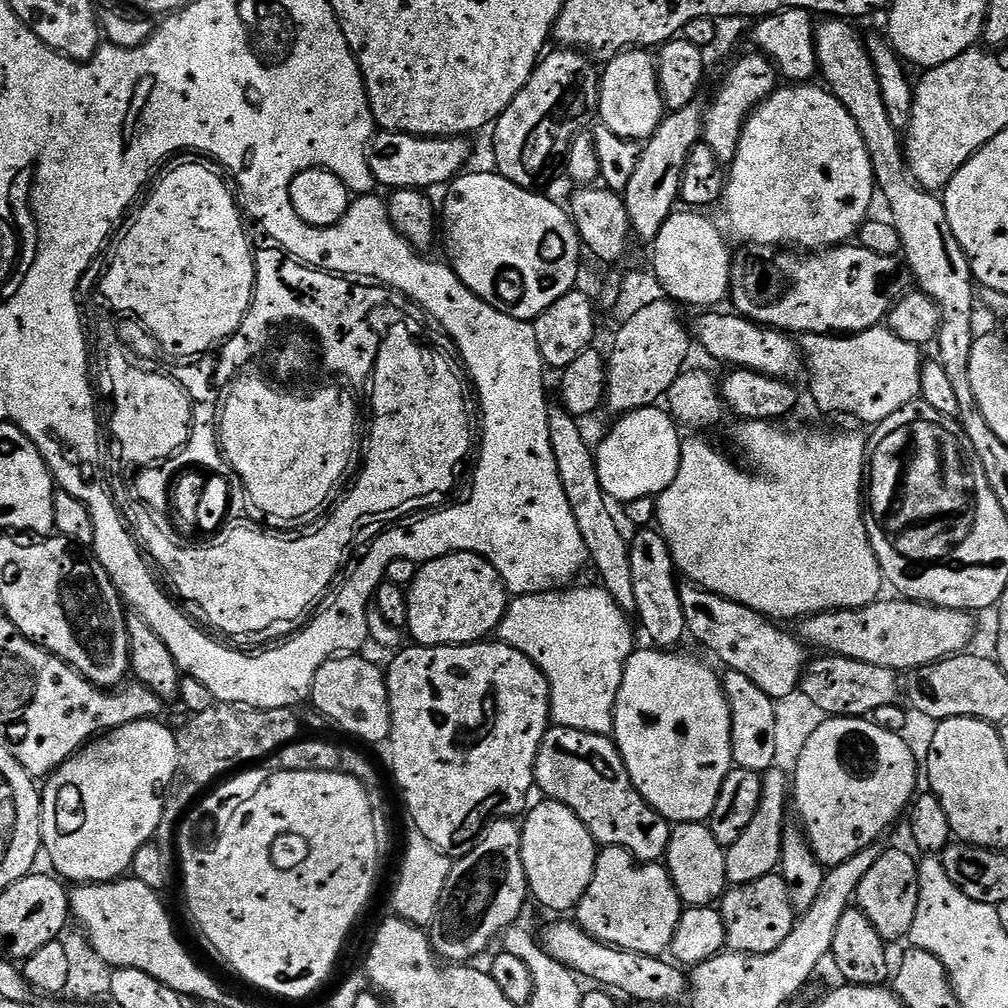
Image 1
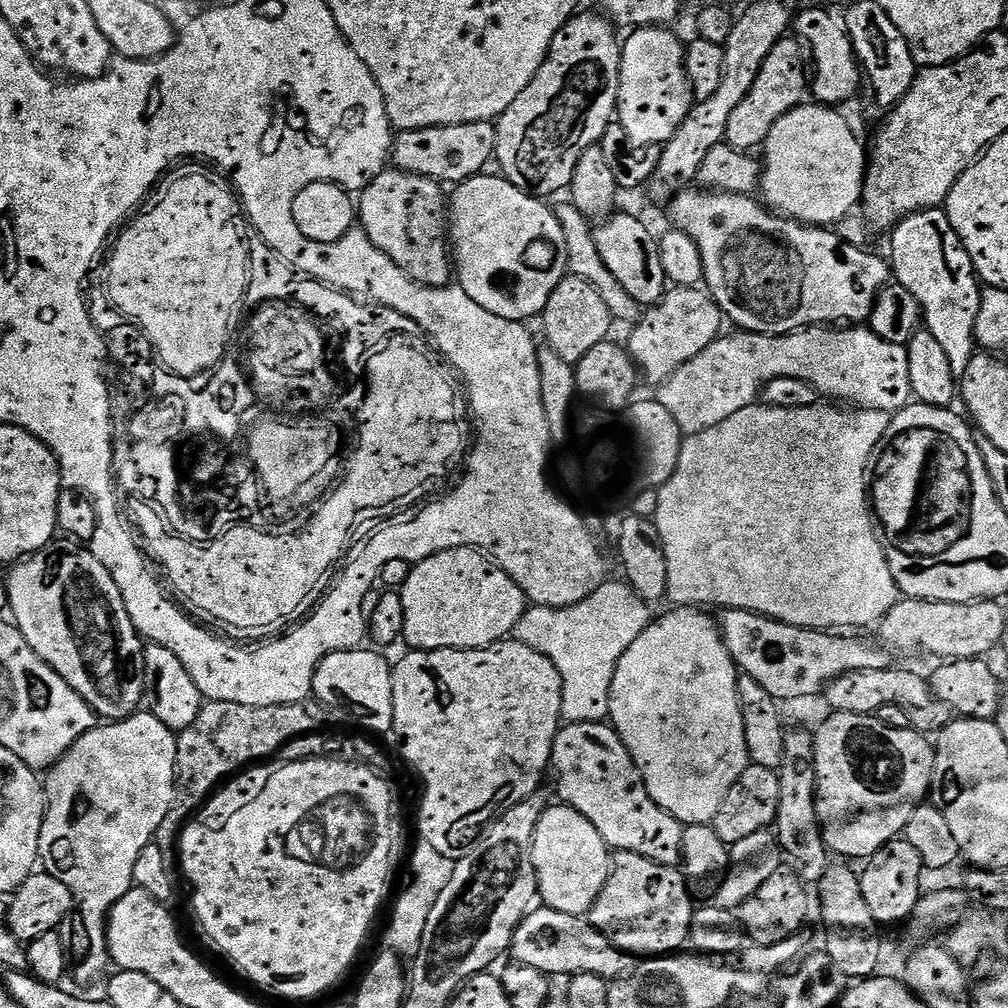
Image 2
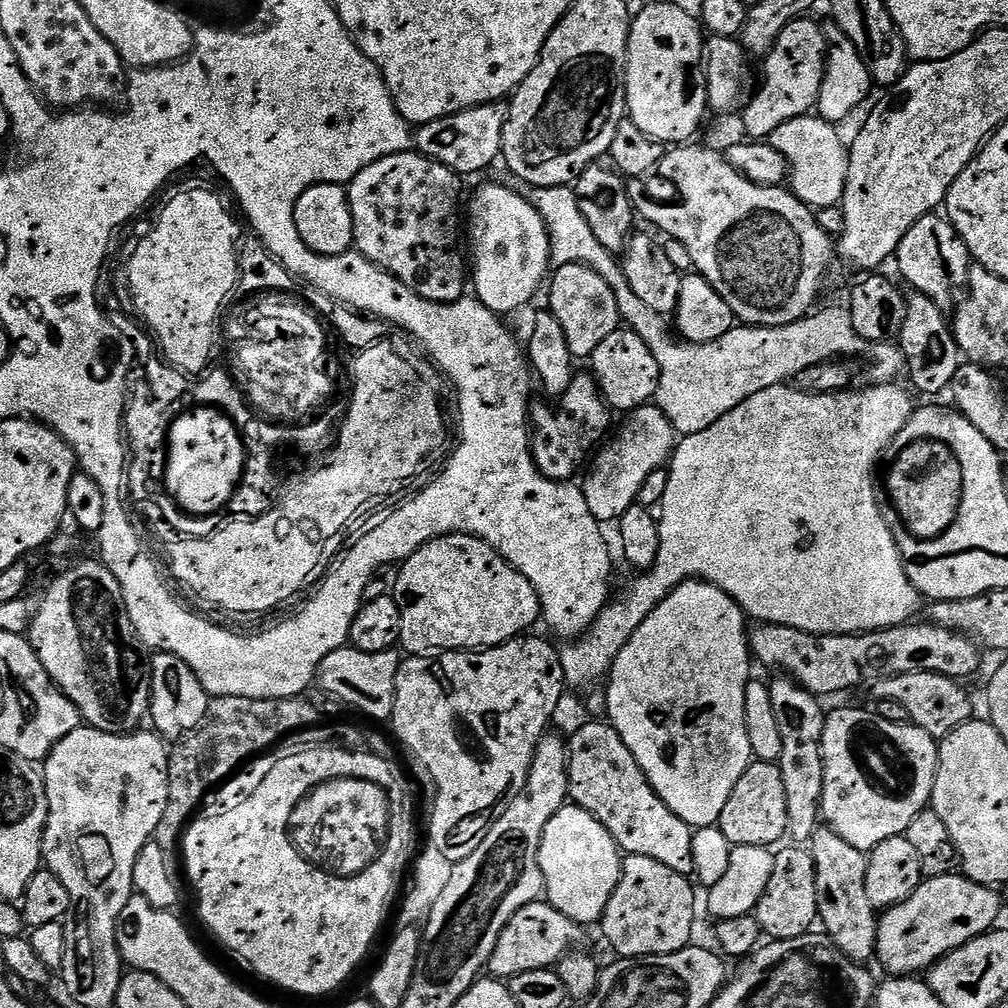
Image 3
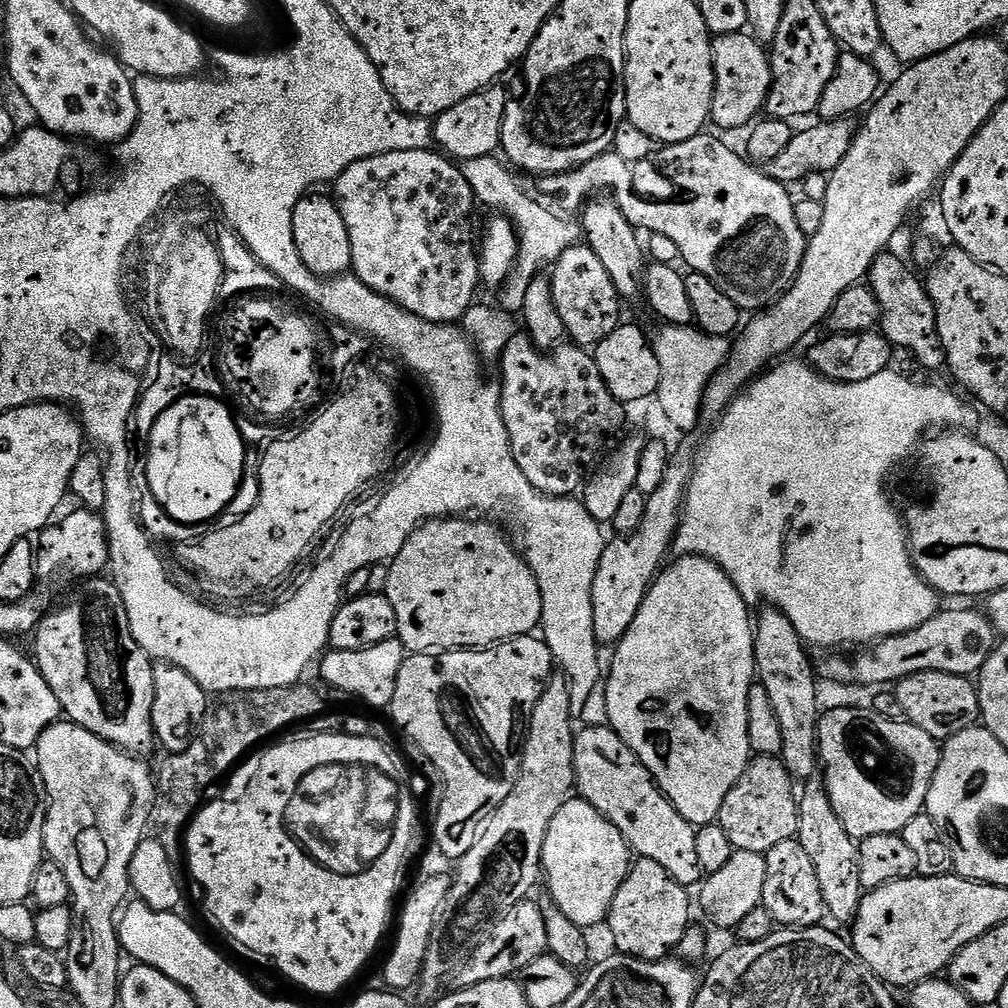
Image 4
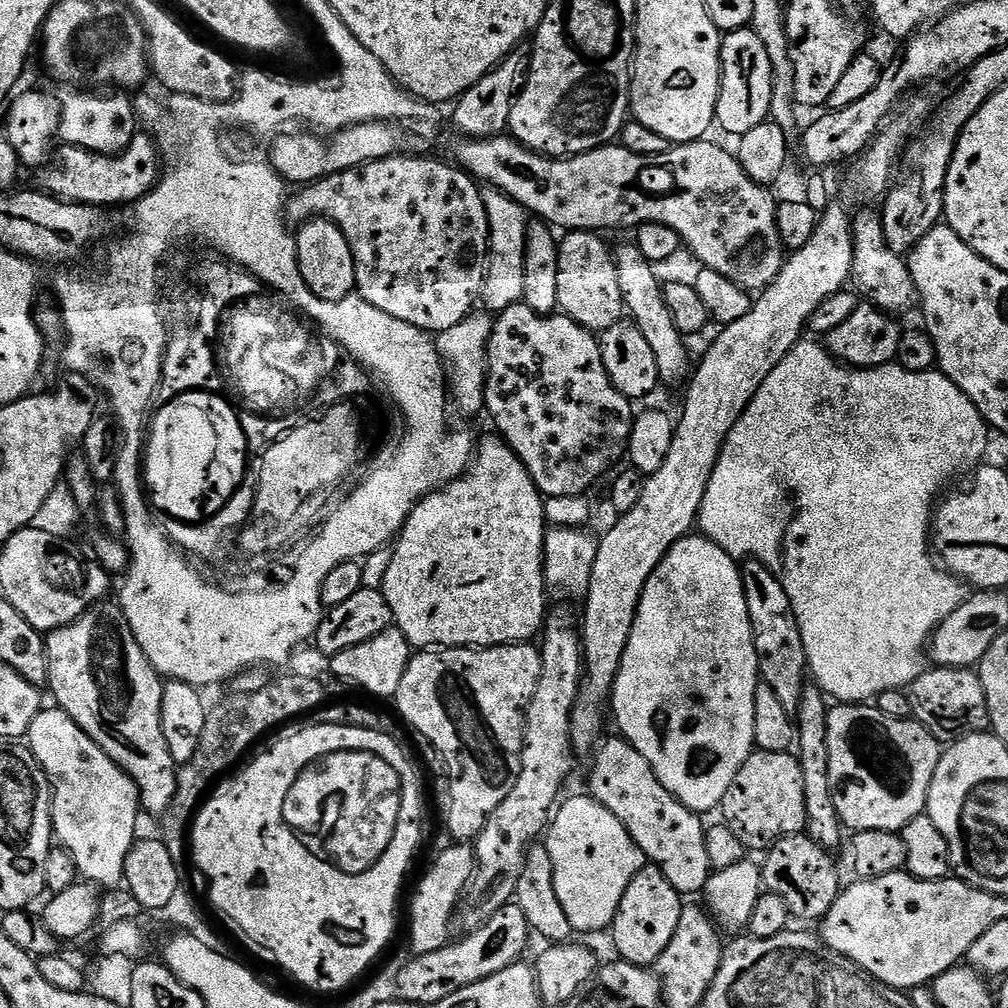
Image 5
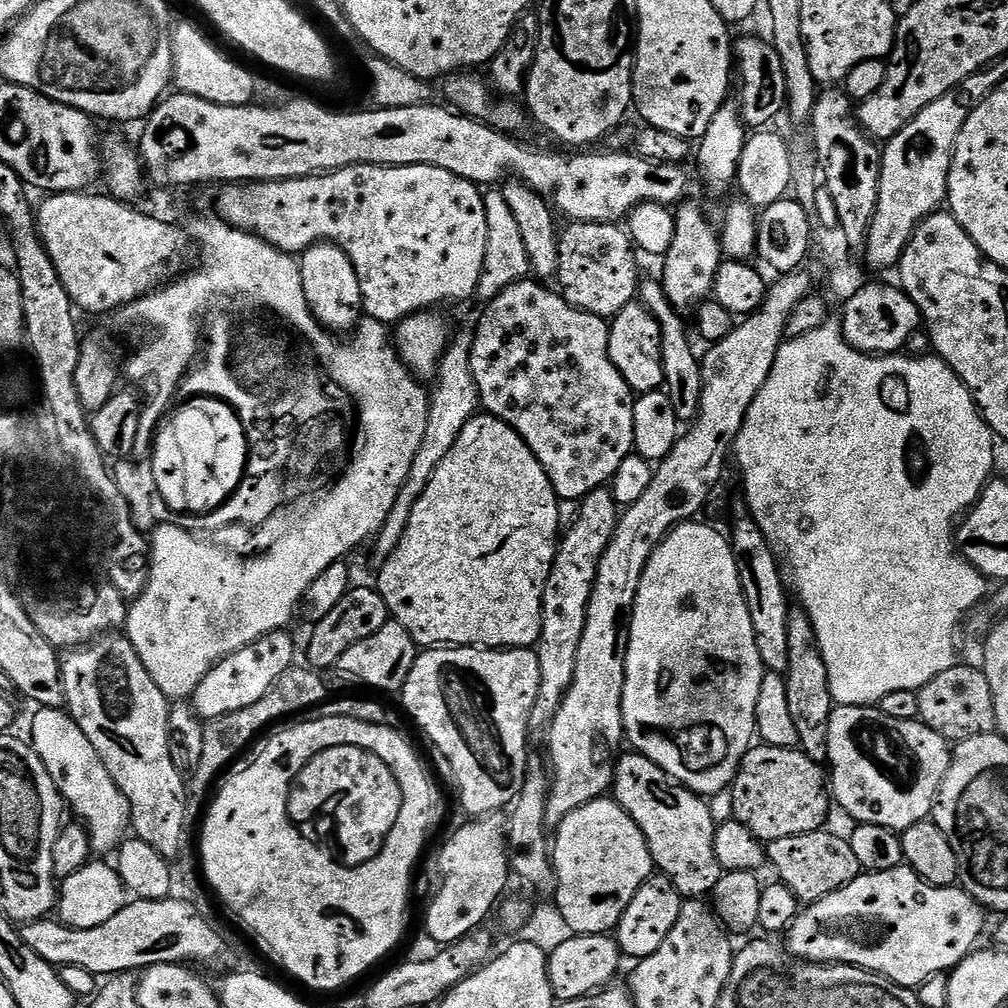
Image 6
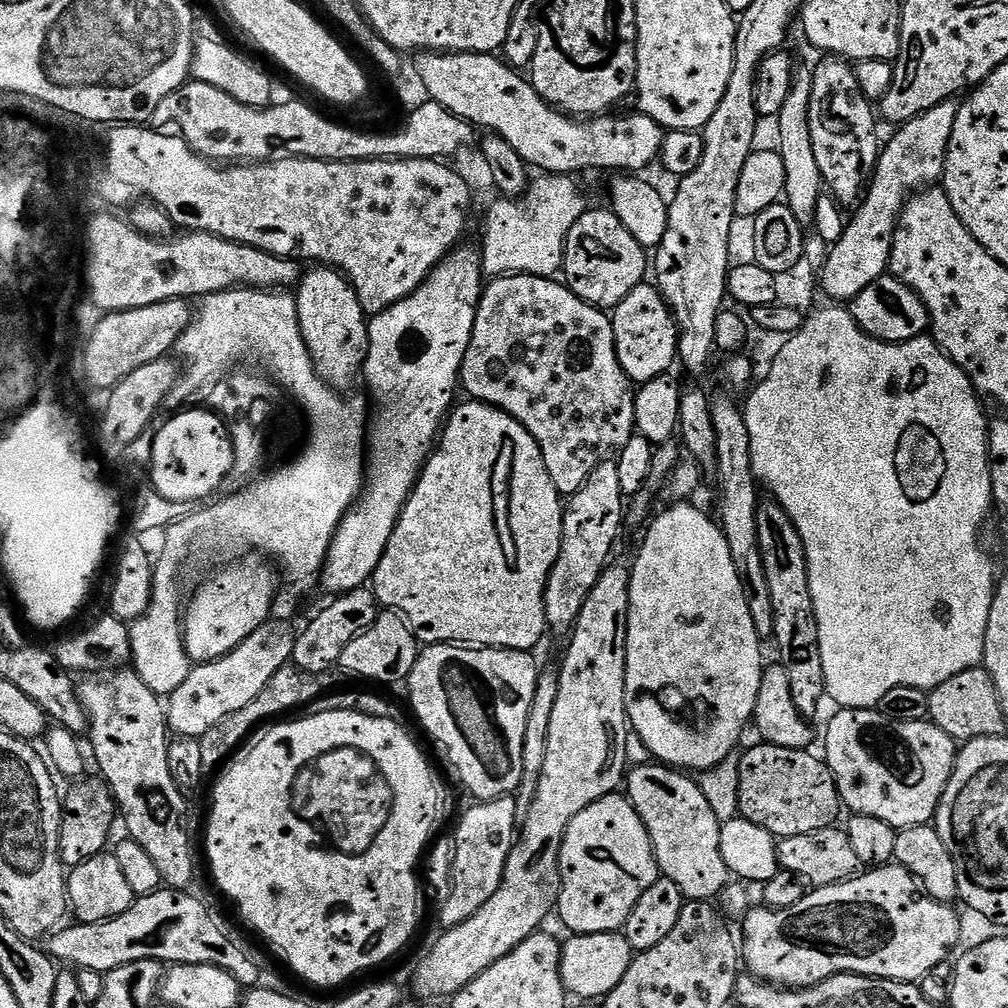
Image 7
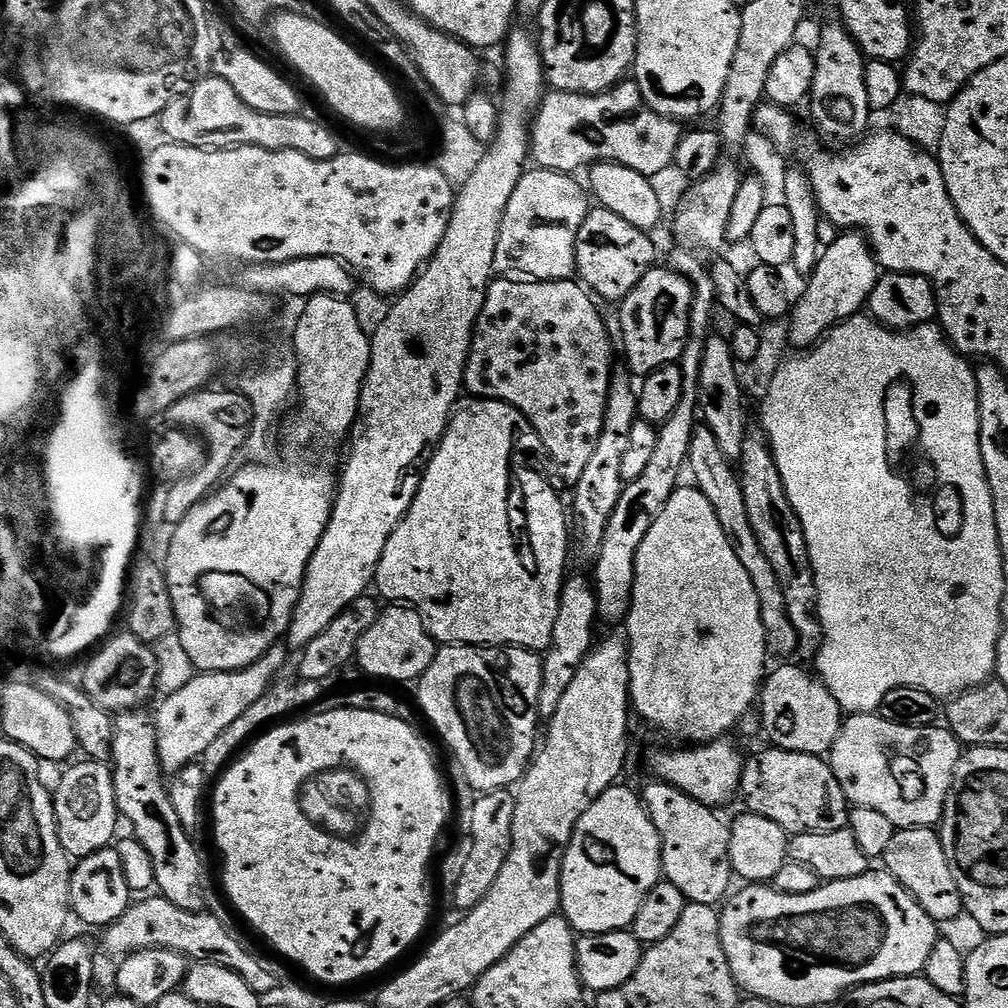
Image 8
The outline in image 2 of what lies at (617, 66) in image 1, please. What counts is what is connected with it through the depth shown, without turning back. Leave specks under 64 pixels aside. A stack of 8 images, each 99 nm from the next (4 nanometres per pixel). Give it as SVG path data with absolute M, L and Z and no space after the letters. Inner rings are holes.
M664 26L637 28L622 44L616 116L626 134L639 144L667 144L694 103L684 70L685 41L668 31L672 30Z

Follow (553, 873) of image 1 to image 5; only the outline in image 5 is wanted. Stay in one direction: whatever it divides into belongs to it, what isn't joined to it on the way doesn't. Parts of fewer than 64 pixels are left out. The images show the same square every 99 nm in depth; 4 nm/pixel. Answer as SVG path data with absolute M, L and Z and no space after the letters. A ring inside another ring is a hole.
M583 795L565 799L546 829L546 847L554 866L554 890L558 890L558 902L562 902L562 910L566 910L576 934L611 929L626 886L646 867L644 851L630 838L626 826L591 795Z

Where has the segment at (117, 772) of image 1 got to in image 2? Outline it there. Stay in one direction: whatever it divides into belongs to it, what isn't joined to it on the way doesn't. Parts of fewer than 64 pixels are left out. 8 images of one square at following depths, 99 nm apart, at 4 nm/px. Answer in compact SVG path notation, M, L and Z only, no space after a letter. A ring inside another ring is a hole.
M137 710L134 715L127 716L124 720L115 722L104 722L99 726L91 728L86 734L82 734L78 738L78 742L74 742L74 746L70 746L70 750L57 762L52 765L46 776L46 807L44 810L44 825L42 826L42 834L40 835L40 854L39 863L42 865L43 871L49 872L54 878L58 878L58 882L62 882L62 886L66 886L70 890L74 907L67 921L60 925L58 931L62 938L63 948L66 950L68 958L68 966L70 976L80 984L87 982L88 978L94 978L103 974L104 970L110 966L110 957L108 954L108 915L112 913L112 907L115 906L126 893L131 892L134 885L134 862L138 862L138 854L142 854L142 850L148 844L153 843L158 826L162 826L162 822L169 819L172 803L175 805L178 800L178 789L176 787L176 738L177 733L171 732L162 722L158 722L158 718L150 710Z

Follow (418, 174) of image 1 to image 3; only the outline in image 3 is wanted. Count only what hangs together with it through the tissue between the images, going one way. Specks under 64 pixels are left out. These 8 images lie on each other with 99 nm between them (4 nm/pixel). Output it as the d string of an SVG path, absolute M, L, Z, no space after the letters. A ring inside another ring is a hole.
M504 102L467 108L453 116L419 125L414 132L414 148L421 156L442 162L442 166L457 176L467 178L501 159L507 121L508 104Z

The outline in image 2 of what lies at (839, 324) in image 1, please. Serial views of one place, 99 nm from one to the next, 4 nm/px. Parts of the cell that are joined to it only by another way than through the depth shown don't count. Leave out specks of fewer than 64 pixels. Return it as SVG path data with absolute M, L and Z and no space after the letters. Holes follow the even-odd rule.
M685 190L673 196L670 201L672 208L671 227L677 232L686 234L698 246L698 254L702 258L704 267L703 283L706 291L716 301L721 312L729 321L736 323L737 329L746 332L759 332L761 336L785 336L787 332L798 332L809 326L836 326L841 322L864 322L872 315L872 307L878 298L878 294L885 288L890 280L890 264L887 259L880 256L867 256L868 252L863 248L855 248L836 236L835 231L824 226L809 226L798 220L789 220L787 216L781 216L779 212L773 212L759 199L752 196L739 196L729 192L713 192L711 190Z

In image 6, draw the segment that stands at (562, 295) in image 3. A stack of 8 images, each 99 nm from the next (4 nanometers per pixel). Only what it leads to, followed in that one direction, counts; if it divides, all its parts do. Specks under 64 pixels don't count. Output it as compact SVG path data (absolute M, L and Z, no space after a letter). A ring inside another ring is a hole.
M572 222L568 229L560 232L560 271L558 273L559 291L565 300L569 300L576 308L595 316L611 318L617 316L628 304L638 296L638 285L642 273L636 269L637 249L631 236L619 223L599 224L598 222Z

